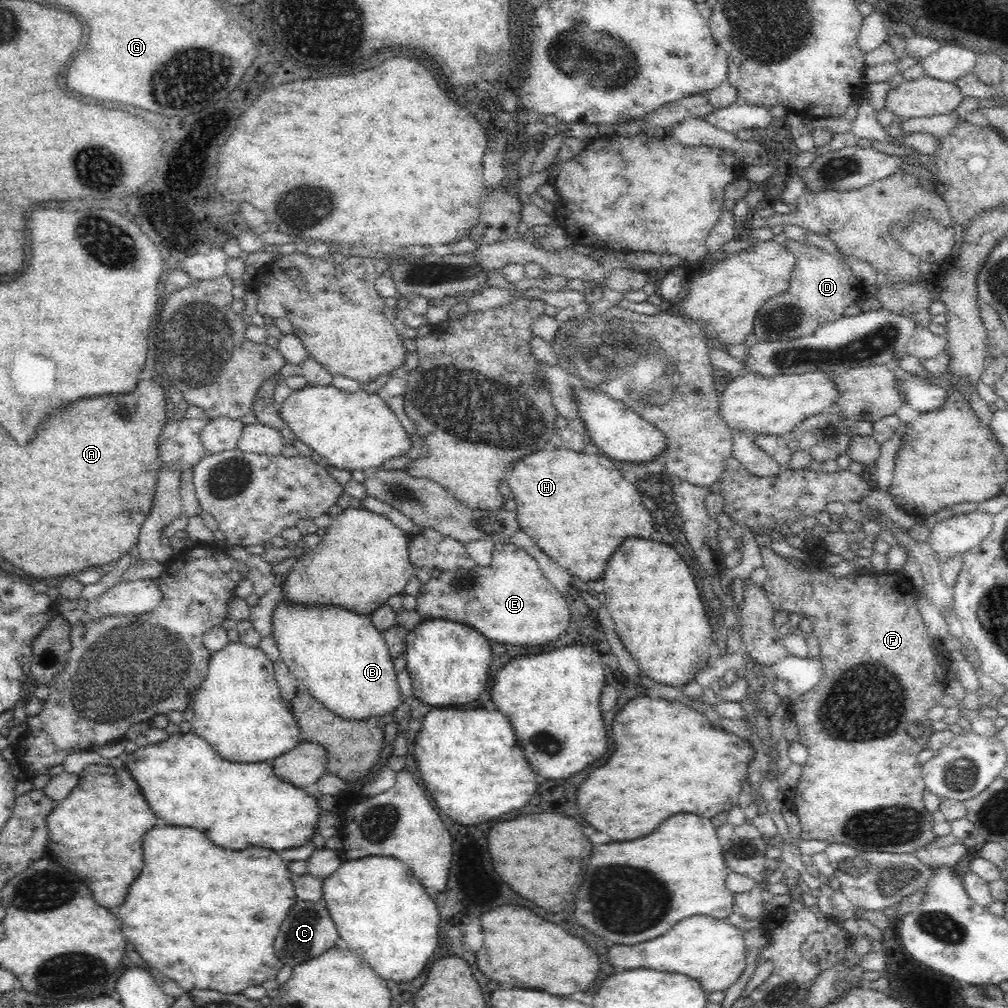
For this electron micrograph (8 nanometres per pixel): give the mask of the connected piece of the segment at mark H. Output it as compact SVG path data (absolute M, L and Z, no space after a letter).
M551 448L538 450L520 460L507 471L508 486L513 492L516 502L516 518L521 530L558 564L562 565L569 573L576 577L582 584L590 580L600 580L604 576L606 564L616 548L630 537L650 539L654 527L652 513L642 502L642 493L636 484L626 481L622 472L616 467L614 459L601 454L590 454L584 450L576 451L568 448Z

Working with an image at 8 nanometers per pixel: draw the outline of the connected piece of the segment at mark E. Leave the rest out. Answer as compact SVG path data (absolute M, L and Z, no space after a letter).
M428 527L411 536L409 559L416 567L426 566L431 574L416 596L415 610L424 619L444 618L474 626L486 638L504 644L540 646L556 640L570 624L566 598L558 594L526 551L510 541L494 545L492 564L478 566L469 557L465 544L455 538Z

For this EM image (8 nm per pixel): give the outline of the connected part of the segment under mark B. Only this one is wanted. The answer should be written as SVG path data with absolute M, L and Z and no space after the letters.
M280 600L276 610L272 612L271 634L276 639L281 661L296 676L301 687L338 716L348 720L381 718L404 702L388 645L381 631L372 623L370 614L358 614L341 606L288 605Z

